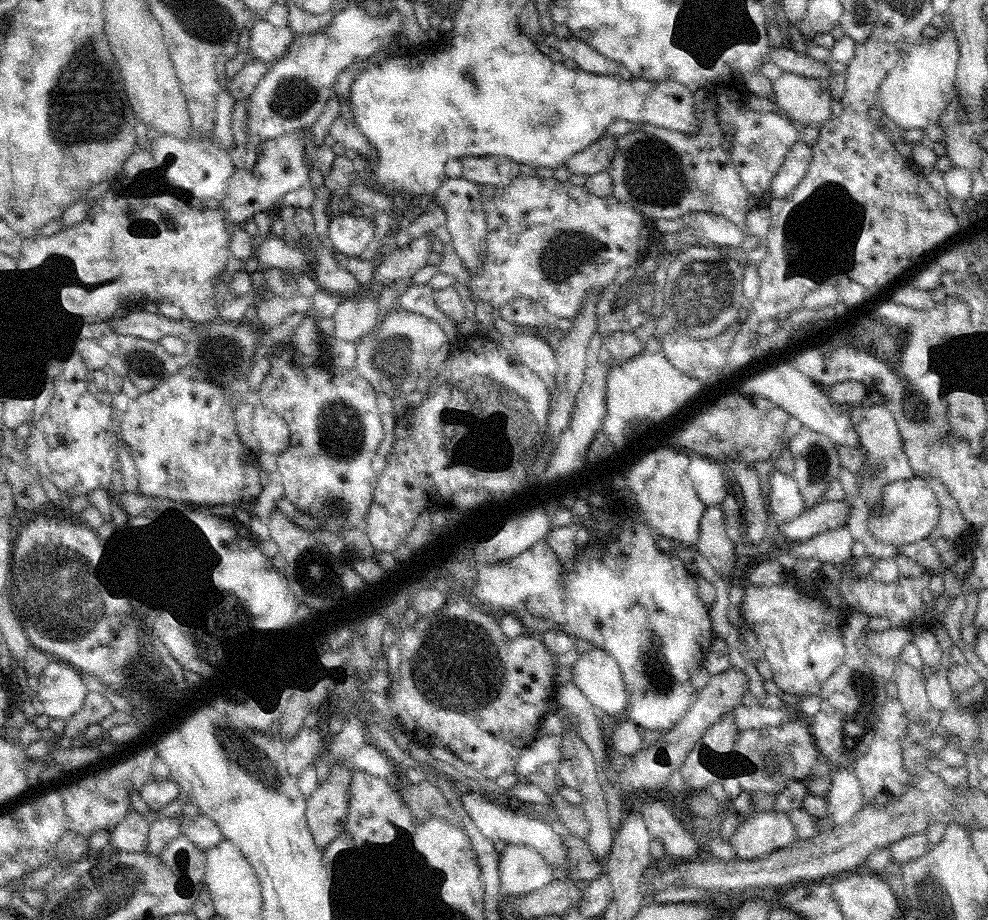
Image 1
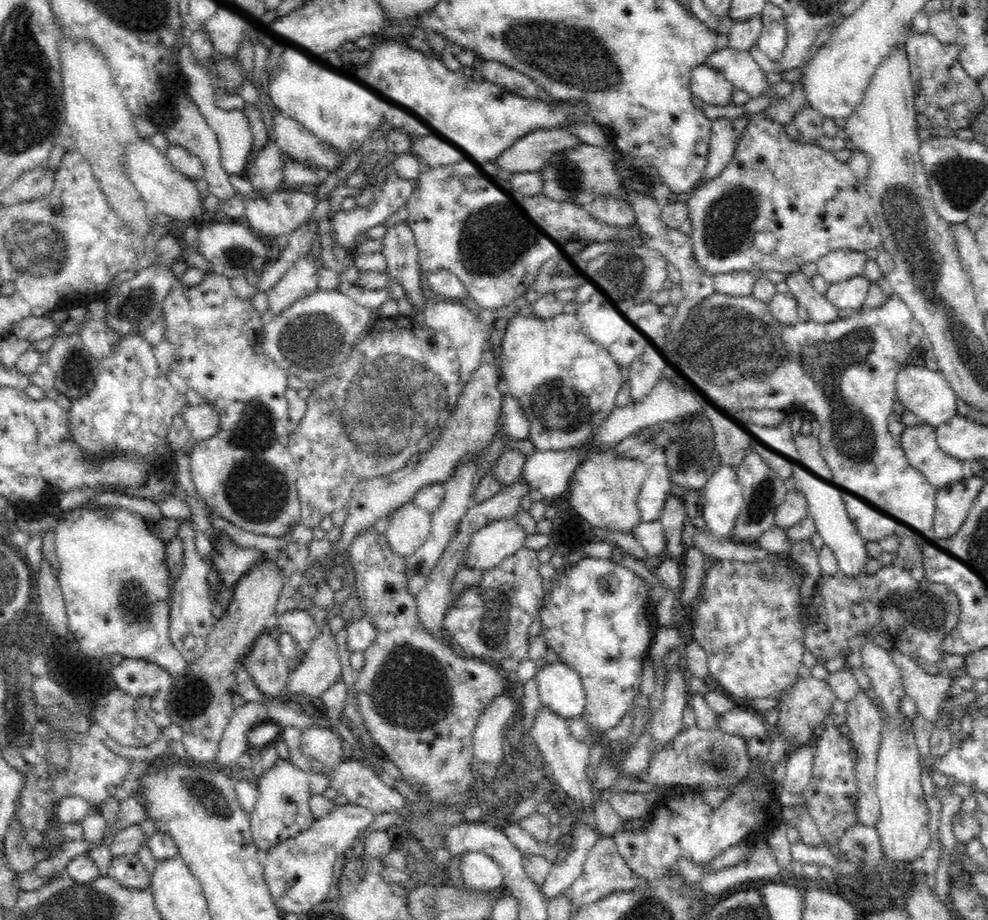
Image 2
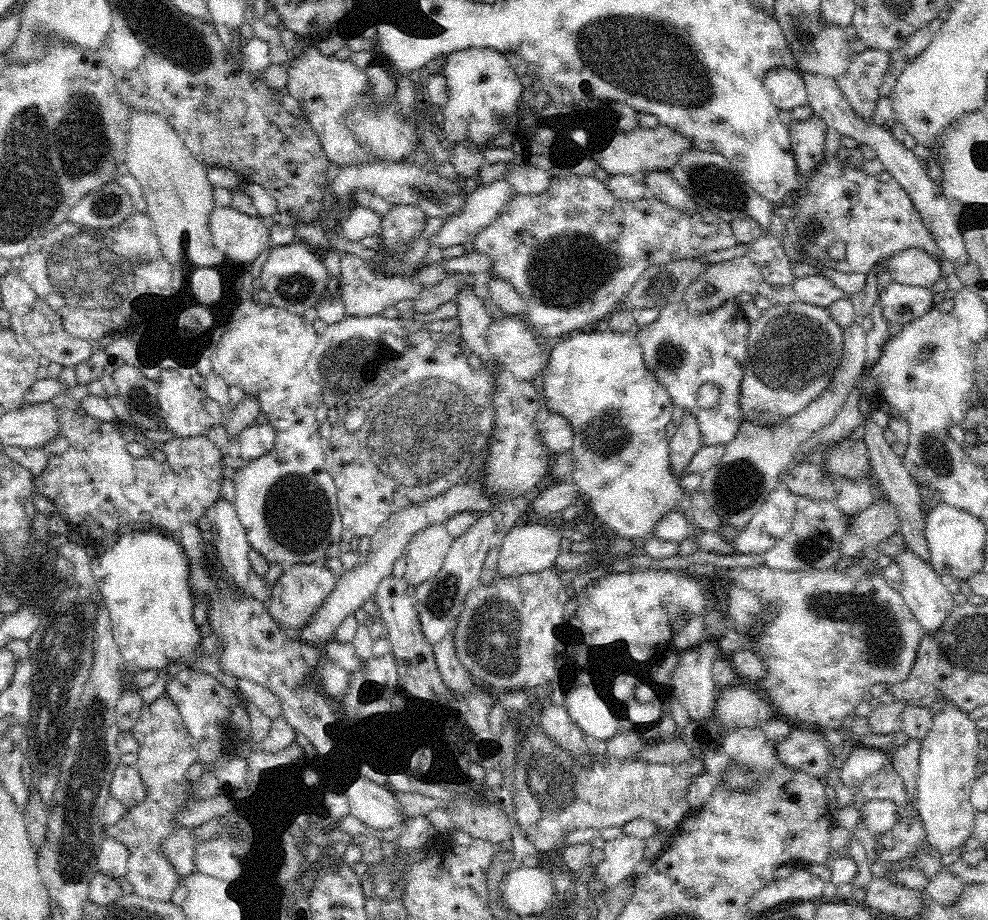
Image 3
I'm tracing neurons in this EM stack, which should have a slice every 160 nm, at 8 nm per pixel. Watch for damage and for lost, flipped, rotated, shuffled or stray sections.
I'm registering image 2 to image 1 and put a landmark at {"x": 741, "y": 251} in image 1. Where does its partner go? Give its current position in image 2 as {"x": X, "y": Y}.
{"x": 651, "y": 243}

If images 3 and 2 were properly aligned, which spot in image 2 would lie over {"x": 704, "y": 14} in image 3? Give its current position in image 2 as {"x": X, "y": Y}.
{"x": 627, "y": 8}

